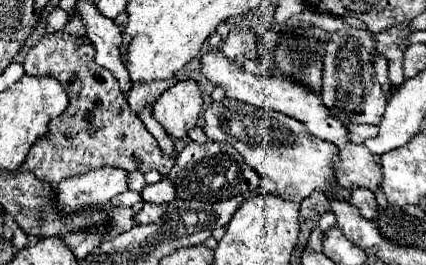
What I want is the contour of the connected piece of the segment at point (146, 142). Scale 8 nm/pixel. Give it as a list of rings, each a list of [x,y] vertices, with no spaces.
[[[64,33],[42,37],[30,47],[24,61],[24,71],[32,77],[54,77],[64,85],[70,99],[70,105],[62,117],[50,123],[48,137],[38,141],[26,157],[24,165],[28,165],[28,171],[32,171],[40,181],[58,185],[68,177],[76,177],[106,165],[142,173],[154,169],[162,177],[168,177],[174,159],[162,155],[158,141],[132,113],[126,95],[122,95],[112,73],[96,65],[94,45],[80,45],[78,37]]]

